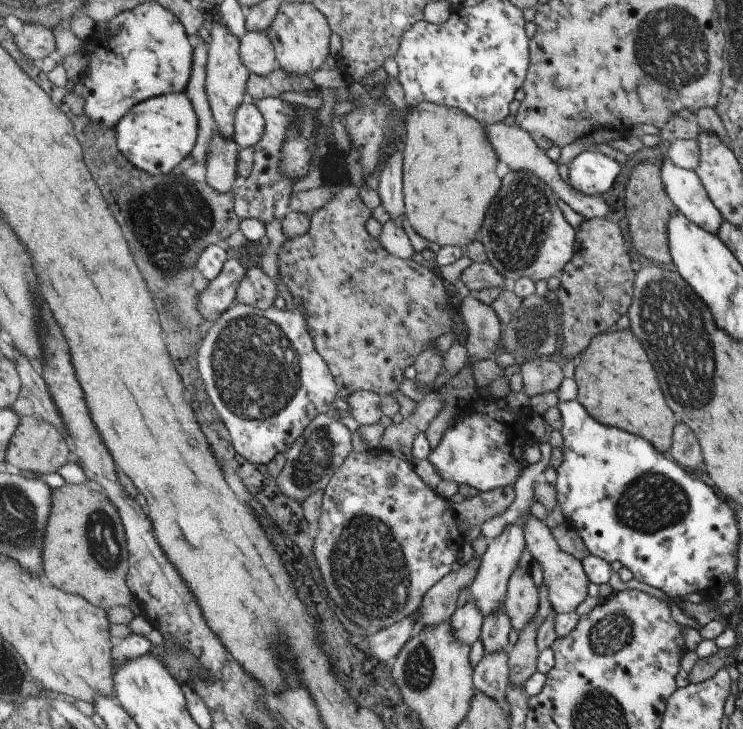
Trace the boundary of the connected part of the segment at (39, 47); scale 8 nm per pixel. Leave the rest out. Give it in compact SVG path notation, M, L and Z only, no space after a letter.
M7 15L4 25L15 36L15 42L19 44L23 54L33 60L40 62L58 48L53 29L42 23L23 23L15 15Z

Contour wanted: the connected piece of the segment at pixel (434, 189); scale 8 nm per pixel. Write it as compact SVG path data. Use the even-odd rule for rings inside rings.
M424 101L407 112L405 150L405 203L406 217L413 230L427 242L467 249L478 238L487 210L493 198L501 190L501 178L497 174L499 158L487 136L487 130L476 118L463 110Z

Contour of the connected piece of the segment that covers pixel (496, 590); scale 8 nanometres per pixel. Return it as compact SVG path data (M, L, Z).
M529 506L529 510L517 522L507 525L499 536L488 542L486 553L482 556L482 565L479 567L479 574L477 574L475 582L470 586L472 599L477 602L477 606L481 608L481 612L483 612L485 617L495 614L501 608L505 608L511 576L519 568L521 556L526 553L526 528L527 522L531 518L533 516L530 513Z

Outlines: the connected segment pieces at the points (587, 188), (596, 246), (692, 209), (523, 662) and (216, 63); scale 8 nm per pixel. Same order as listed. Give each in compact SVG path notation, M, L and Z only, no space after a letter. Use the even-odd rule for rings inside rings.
M597 150L583 151L569 163L568 169L569 184L589 196L605 194L621 170L608 154Z
M585 220L581 224L581 228L577 230L577 234L579 234L579 243L576 244L575 256L560 276L560 285L554 293L556 301L562 306L564 318L561 326L563 335L561 353L565 359L571 362L578 361L581 354L598 334L613 329L618 318L627 314L631 298L633 298L634 286L629 250L625 246L625 240L623 240L617 224L613 224L609 220Z
M664 155L661 159L660 176L664 190L676 210L683 213L687 220L716 234L723 218L712 205L697 175L693 171L675 166Z
M544 582L540 587L539 607L538 616L523 632L520 632L519 642L513 649L509 650L510 682L522 688L525 682L530 680L535 672L538 672L540 651L538 650L537 636L539 628L543 626L547 616L554 610L551 600L549 600L549 588L545 586Z
M218 16L209 21L212 28L210 32L212 41L209 45L206 90L218 131L223 138L234 140L236 115L239 108L248 100L247 86L252 73L242 62L241 39L237 38L235 34L231 34L231 30L227 30L227 26L220 21Z

